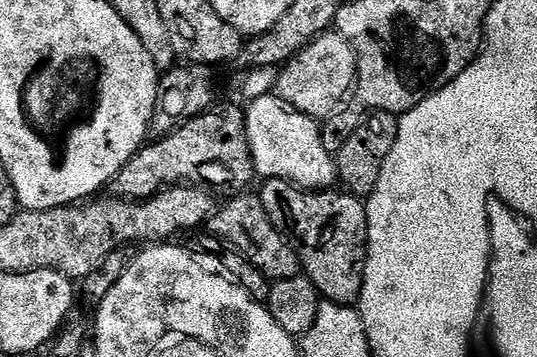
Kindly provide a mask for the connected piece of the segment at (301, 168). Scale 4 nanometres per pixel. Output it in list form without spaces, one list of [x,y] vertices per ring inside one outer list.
[[[278,95],[255,98],[247,106],[246,114],[245,131],[248,133],[249,147],[252,152],[252,169],[260,176],[260,179],[289,181],[291,185],[313,191],[328,191],[335,186],[332,184],[337,184],[338,161],[333,154],[326,151],[322,125],[317,118],[286,104]]]

